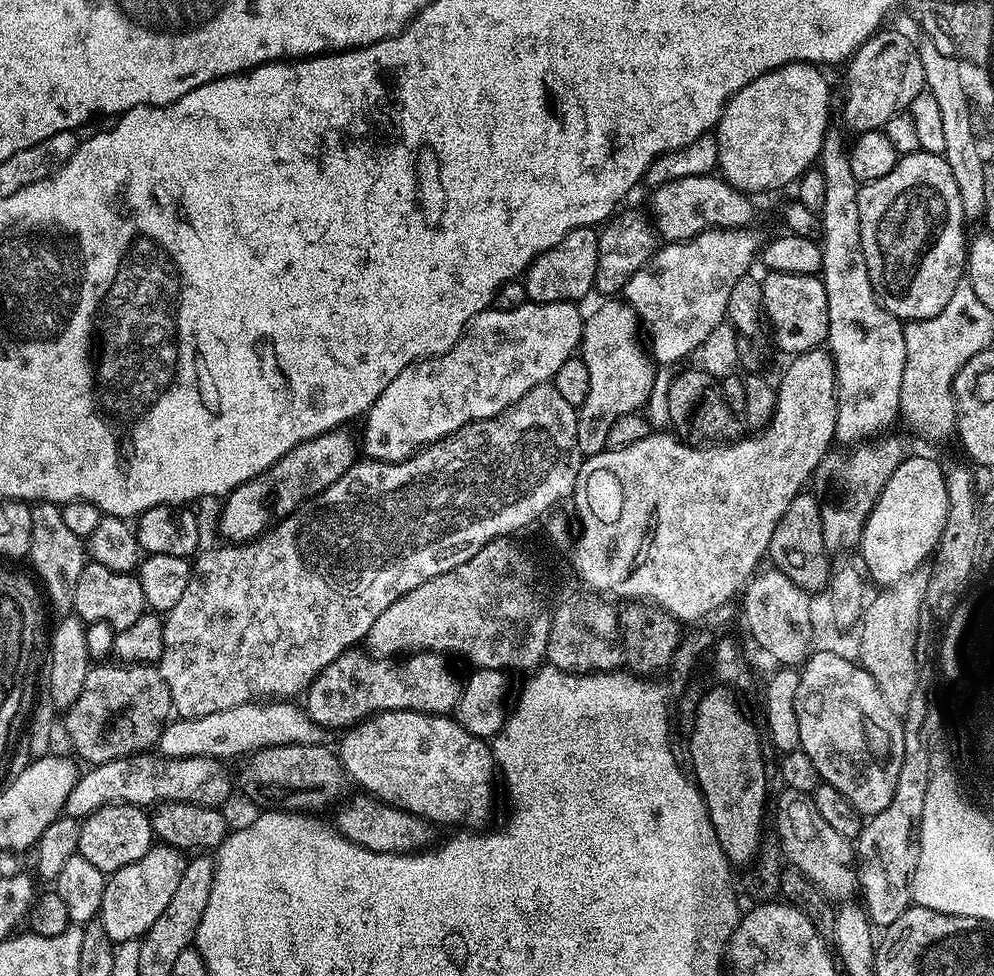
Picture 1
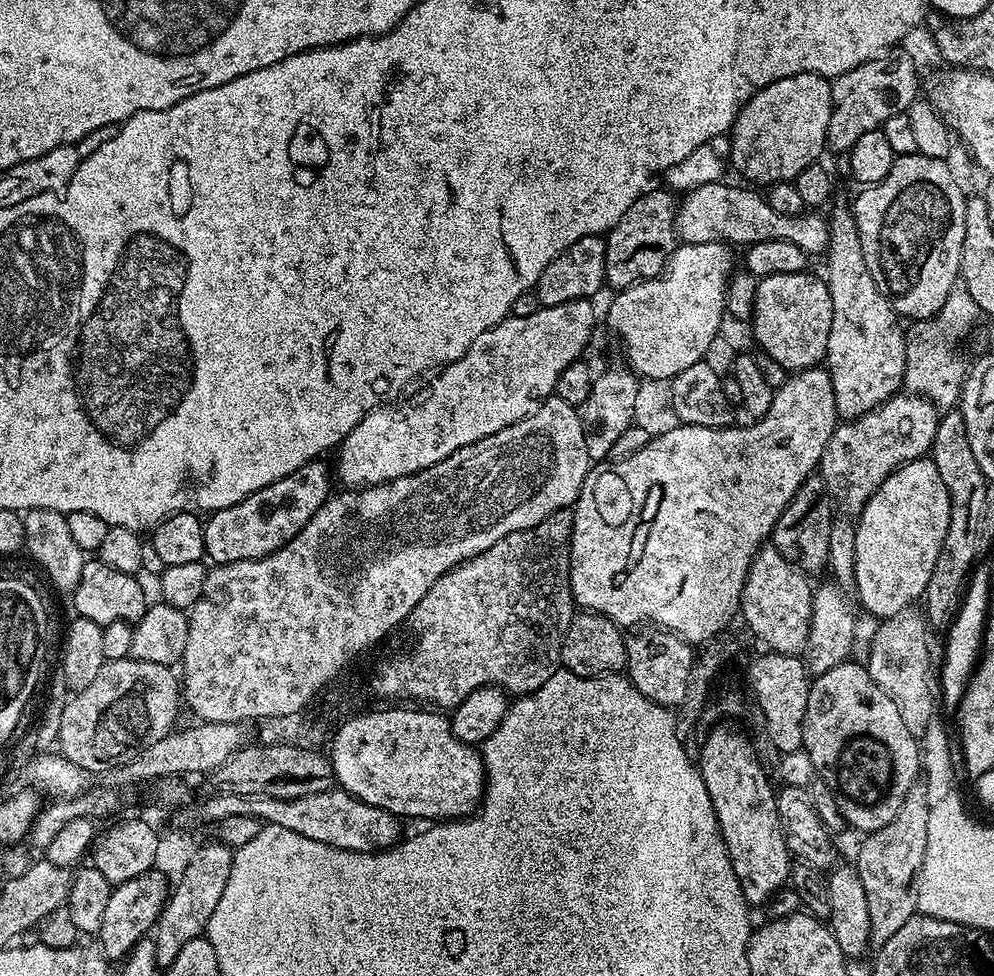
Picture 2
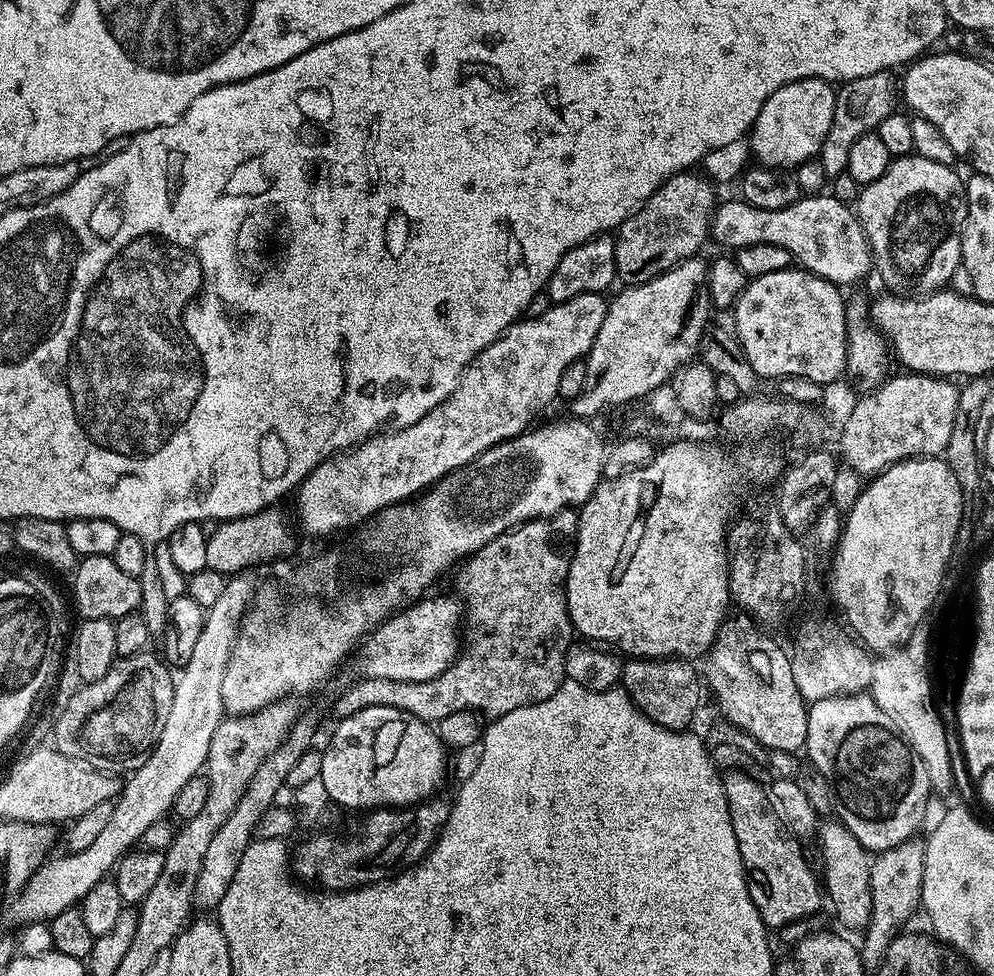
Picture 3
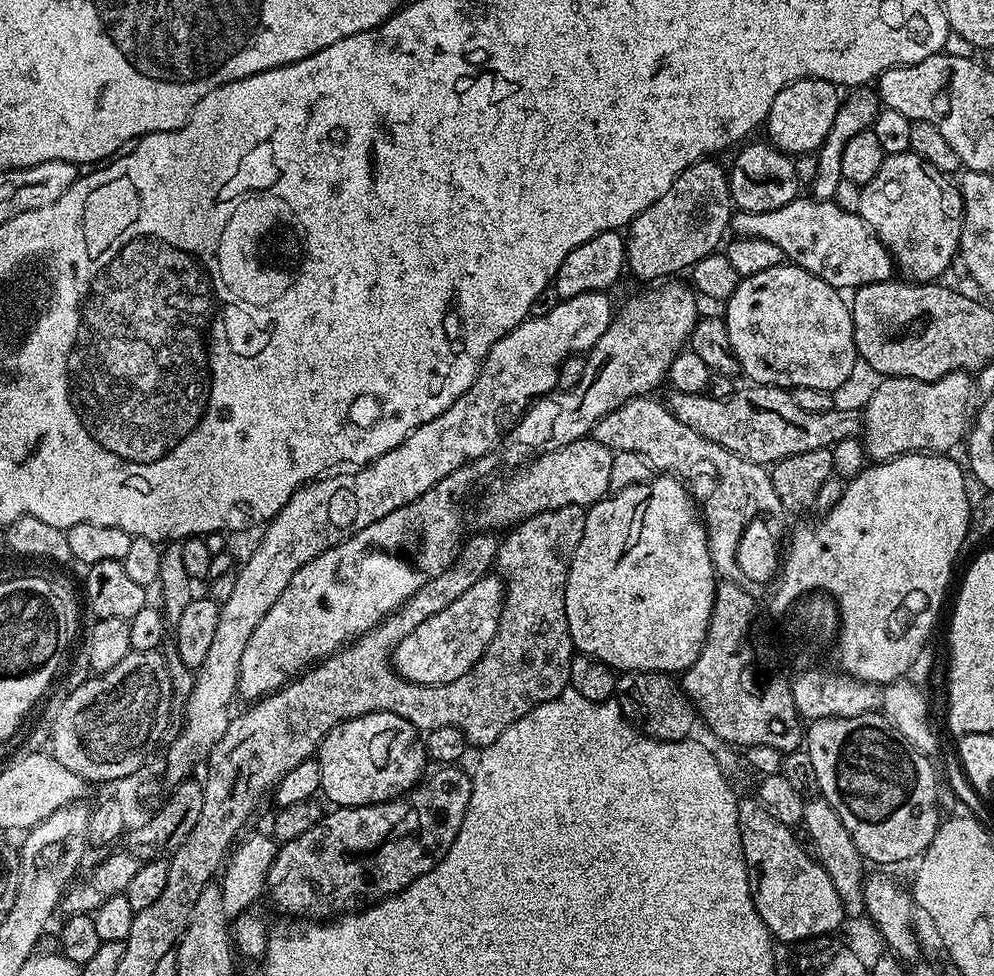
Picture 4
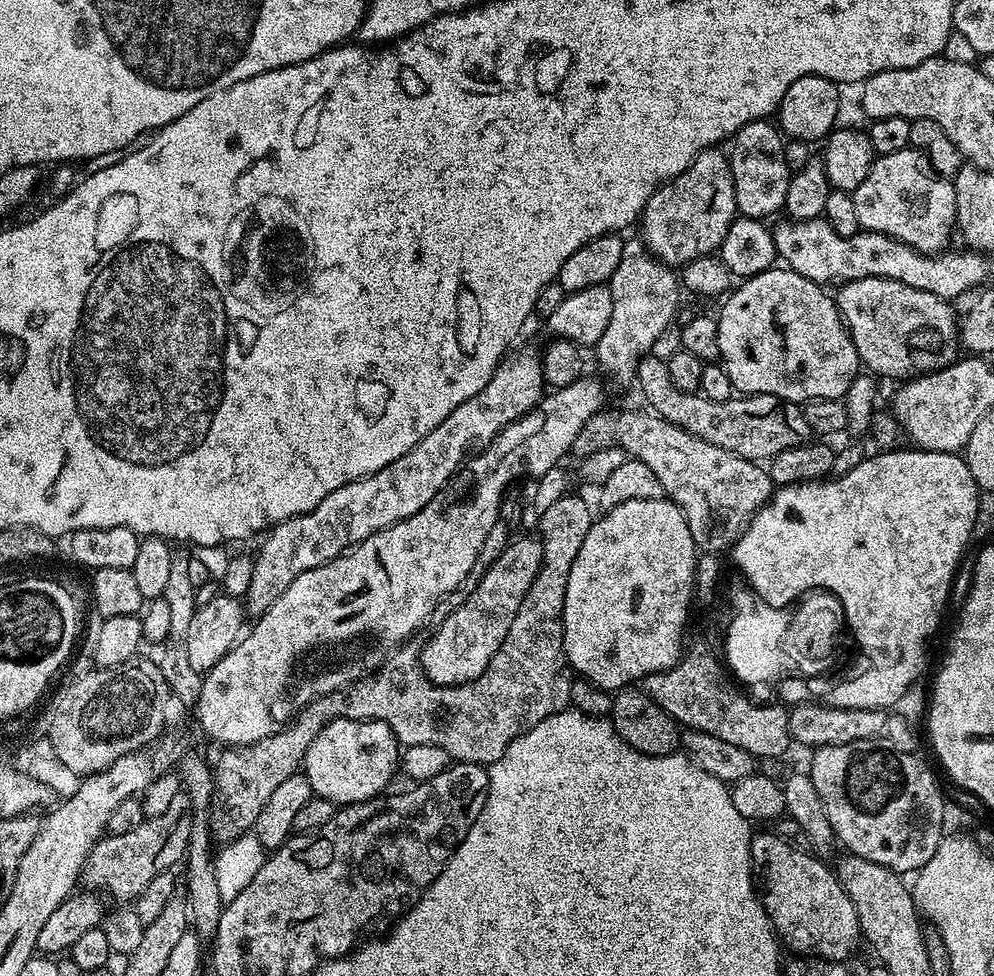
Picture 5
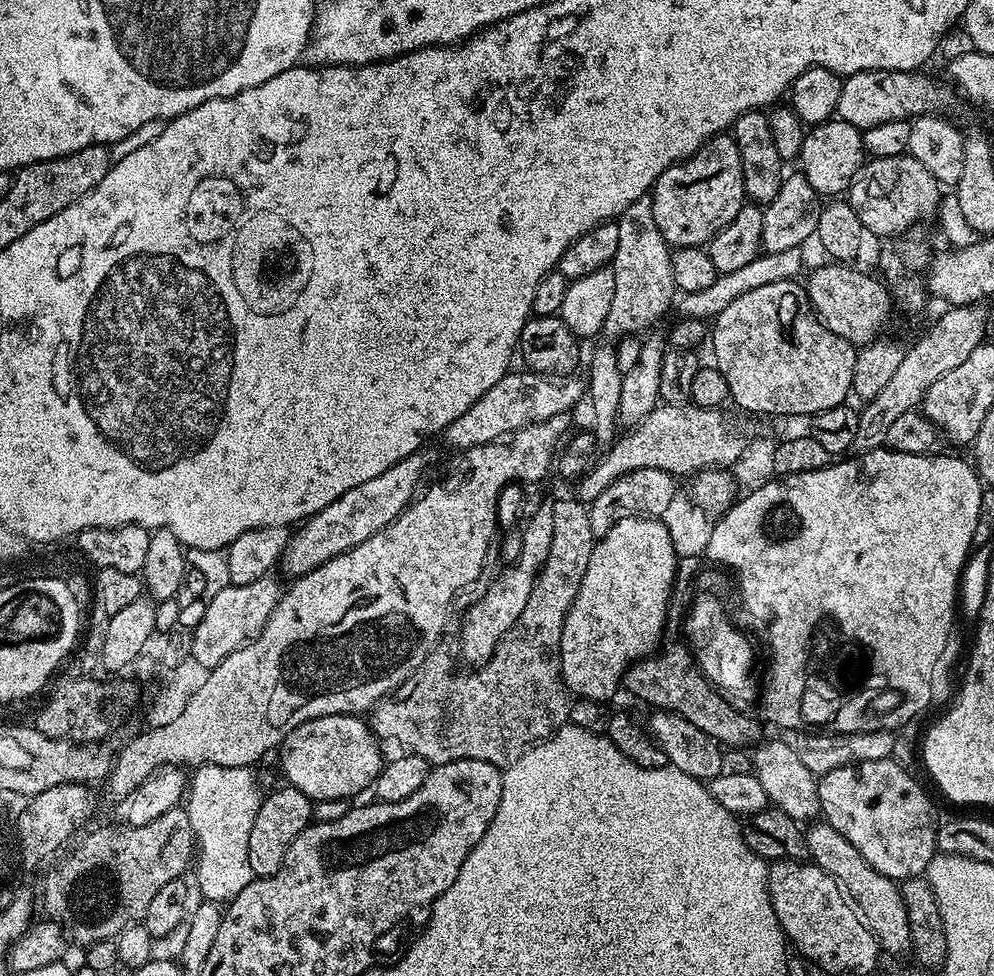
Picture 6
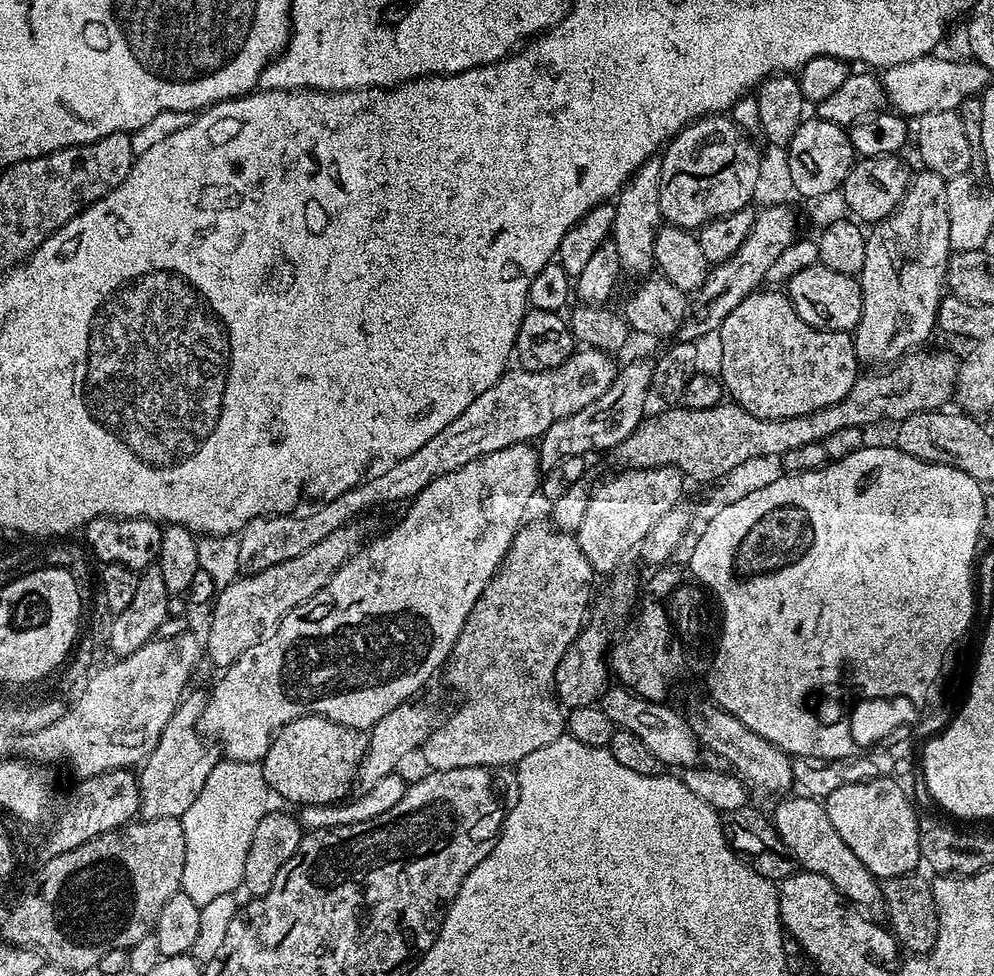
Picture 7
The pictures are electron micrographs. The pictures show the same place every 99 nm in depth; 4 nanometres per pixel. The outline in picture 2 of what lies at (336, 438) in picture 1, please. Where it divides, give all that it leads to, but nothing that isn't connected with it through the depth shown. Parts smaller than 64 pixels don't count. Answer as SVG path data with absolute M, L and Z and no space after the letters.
M317 458L304 463L294 473L248 495L242 502L211 513L204 524L207 559L215 565L259 560L296 537L331 495L332 474L324 462Z

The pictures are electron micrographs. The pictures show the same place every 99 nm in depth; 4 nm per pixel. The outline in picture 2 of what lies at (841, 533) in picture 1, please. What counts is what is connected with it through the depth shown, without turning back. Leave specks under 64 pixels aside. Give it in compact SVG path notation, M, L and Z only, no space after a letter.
M897 394L854 420L837 423L818 469L835 507L844 514L859 514L890 473L912 460L927 457L940 418L936 405L926 397Z

